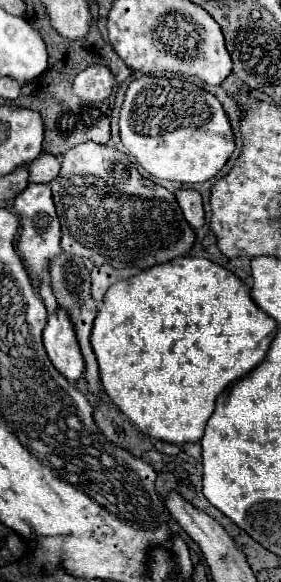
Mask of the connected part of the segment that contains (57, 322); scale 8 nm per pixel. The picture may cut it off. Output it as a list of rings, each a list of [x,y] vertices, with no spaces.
[[[59,307],[47,317],[47,325],[43,329],[43,345],[55,369],[65,375],[69,383],[77,383],[77,379],[83,375],[85,361],[75,337],[75,327],[71,325],[71,317],[65,309]]]

